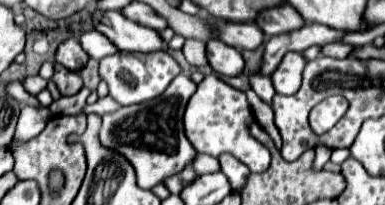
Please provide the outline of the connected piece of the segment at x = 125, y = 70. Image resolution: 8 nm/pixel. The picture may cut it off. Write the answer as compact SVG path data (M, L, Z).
M117 52L113 56L105 56L99 62L99 76L109 86L109 96L115 98L123 106L147 102L165 92L171 80L181 72L181 66L167 52Z

